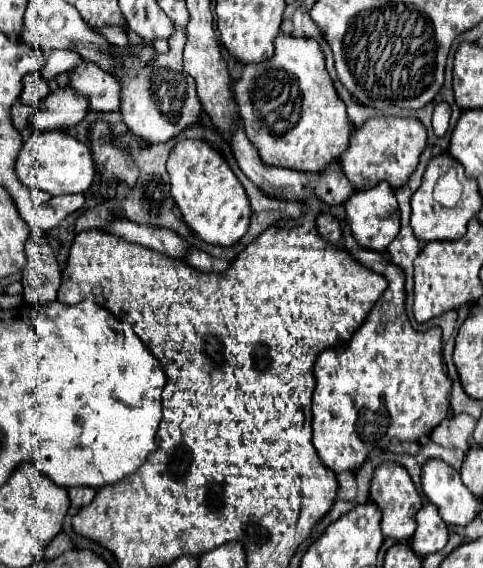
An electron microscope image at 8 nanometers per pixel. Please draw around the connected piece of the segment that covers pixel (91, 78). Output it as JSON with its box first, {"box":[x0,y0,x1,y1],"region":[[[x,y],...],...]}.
{"box":[67,60,119,112],"region":[[[83,60],[67,74],[67,86],[87,98],[93,112],[113,112],[119,108],[117,80],[89,60]]]}

